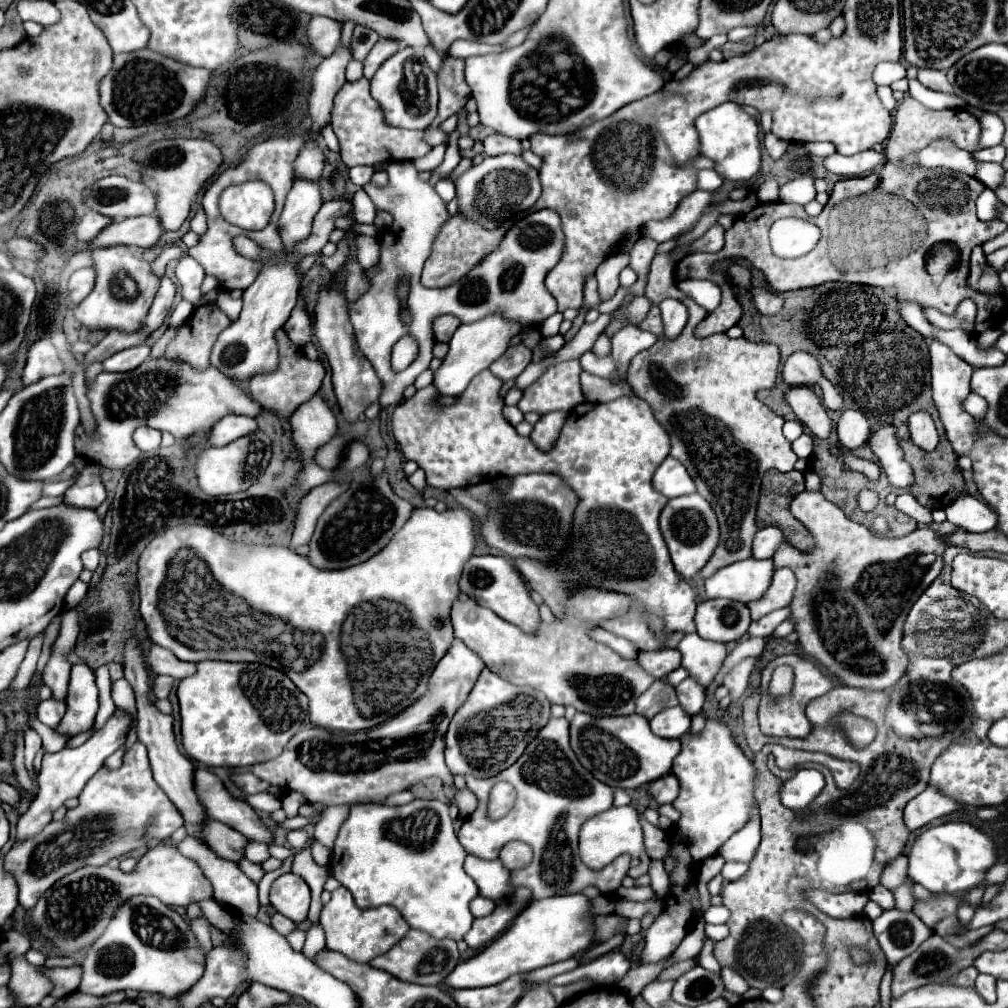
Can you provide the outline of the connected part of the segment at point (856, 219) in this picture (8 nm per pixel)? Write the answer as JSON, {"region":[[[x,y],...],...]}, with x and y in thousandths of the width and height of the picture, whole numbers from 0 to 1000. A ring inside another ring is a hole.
{"region":[[[880,161],[876,167],[872,167],[870,173],[862,173],[860,177],[840,177],[834,179],[822,200],[818,202],[816,210],[813,214],[801,214],[797,204],[793,202],[779,202],[779,200],[767,200],[767,202],[753,202],[749,204],[743,212],[737,212],[729,218],[729,222],[719,230],[719,244],[711,252],[682,252],[676,256],[670,264],[670,278],[684,278],[684,276],[695,276],[695,278],[705,278],[713,285],[719,278],[717,272],[707,272],[705,264],[711,258],[717,256],[739,256],[745,260],[747,266],[755,268],[759,272],[759,280],[767,286],[767,290],[783,290],[783,288],[793,288],[799,284],[813,284],[818,280],[852,280],[852,282],[862,282],[862,284],[872,284],[872,286],[886,286],[888,294],[892,300],[908,300],[914,306],[928,306],[936,312],[945,312],[949,302],[955,296],[963,296],[969,302],[969,317],[967,317],[967,329],[977,329],[979,325],[987,325],[987,312],[989,319],[995,308],[995,317],[999,313],[999,298],[995,294],[979,294],[973,290],[967,290],[959,284],[959,274],[961,274],[961,252],[965,244],[975,242],[989,232],[999,228],[997,220],[973,220],[967,212],[967,198],[975,188],[975,181],[971,181],[965,175],[959,175],[955,171],[945,171],[945,169],[916,169],[908,167],[904,171],[898,171],[890,167],[890,163]],[[771,216],[797,216],[803,218],[805,222],[813,224],[814,228],[814,238],[811,246],[807,246],[803,252],[797,256],[789,258],[777,258],[771,256],[765,246],[763,246],[763,222],[767,222]],[[930,242],[930,254],[941,254],[943,264],[941,270],[934,276],[928,276],[920,268],[920,258],[922,258],[922,248]]]}

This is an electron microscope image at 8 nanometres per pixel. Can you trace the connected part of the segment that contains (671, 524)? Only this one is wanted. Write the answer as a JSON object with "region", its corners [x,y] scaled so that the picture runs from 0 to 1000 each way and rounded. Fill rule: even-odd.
{"region":[[[691,488],[676,492],[676,494],[666,494],[660,500],[660,504],[656,506],[654,524],[656,524],[658,536],[664,544],[668,562],[678,573],[686,573],[688,569],[691,569],[697,563],[697,560],[703,556],[703,552],[707,550],[711,536],[713,536],[711,512],[705,506],[703,498],[699,494],[695,494]]]}

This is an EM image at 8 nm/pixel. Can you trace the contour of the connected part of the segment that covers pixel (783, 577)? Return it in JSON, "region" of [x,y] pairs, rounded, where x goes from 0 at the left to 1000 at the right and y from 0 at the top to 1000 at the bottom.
{"region":[[[775,563],[767,569],[765,581],[761,583],[759,591],[755,595],[749,595],[747,599],[741,599],[745,605],[745,613],[757,613],[767,605],[779,603],[785,597],[789,585],[789,571],[783,563]]]}

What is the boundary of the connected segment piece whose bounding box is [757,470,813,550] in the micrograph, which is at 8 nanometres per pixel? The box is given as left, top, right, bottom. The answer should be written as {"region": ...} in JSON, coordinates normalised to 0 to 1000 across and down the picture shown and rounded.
{"region":[[[763,466],[759,468],[759,478],[755,482],[755,492],[753,492],[753,500],[751,500],[751,524],[759,524],[759,522],[771,522],[775,524],[775,528],[779,528],[779,534],[793,546],[805,546],[807,544],[807,534],[805,530],[799,526],[799,522],[785,510],[783,502],[785,502],[785,496],[799,486],[799,476],[797,476],[797,470],[791,468],[791,466],[785,466],[785,468],[771,468],[771,466]]]}

